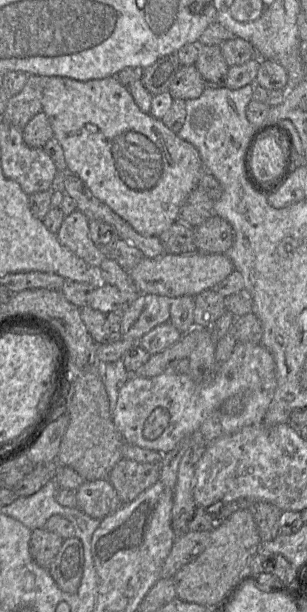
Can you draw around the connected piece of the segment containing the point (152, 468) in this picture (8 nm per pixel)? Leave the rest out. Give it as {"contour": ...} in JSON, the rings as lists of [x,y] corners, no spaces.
{"contour":[[[122,458],[107,479],[114,487],[121,505],[125,505],[159,481],[160,468],[160,464],[140,463]]]}

